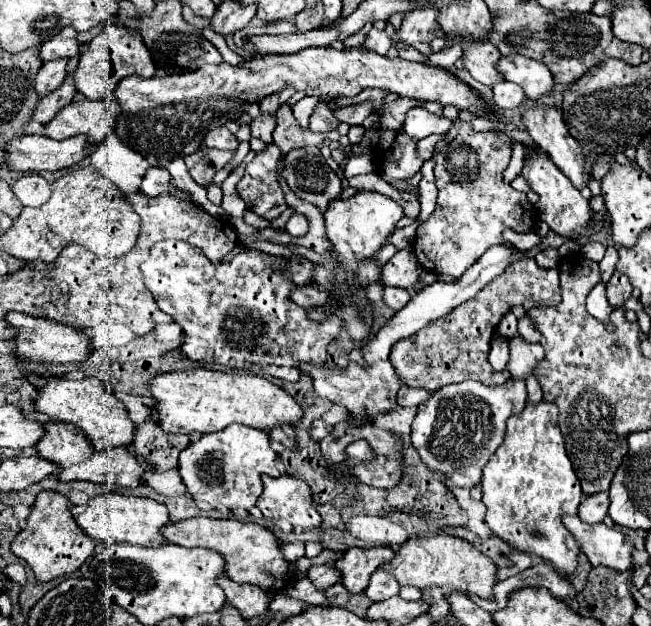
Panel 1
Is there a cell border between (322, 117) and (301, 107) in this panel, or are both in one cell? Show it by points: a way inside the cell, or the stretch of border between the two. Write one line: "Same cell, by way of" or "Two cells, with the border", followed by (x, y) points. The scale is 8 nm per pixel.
Two cells, with the border (308, 129), (309, 118), (313, 115), (315, 108), (318, 106), (318, 103), (320, 102), (320, 99)

